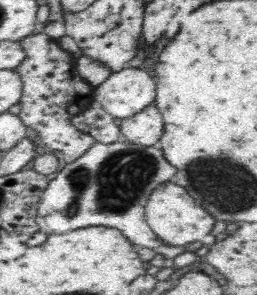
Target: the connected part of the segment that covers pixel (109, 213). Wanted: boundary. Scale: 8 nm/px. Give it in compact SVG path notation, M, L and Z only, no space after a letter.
M123 139L109 143L109 145L97 141L81 157L67 163L61 171L57 171L57 176L43 190L39 207L35 211L35 221L40 231L46 234L62 234L91 226L117 228L133 245L153 249L155 253L160 253L164 259L167 259L167 265L171 265L171 259L183 252L184 246L165 244L144 219L144 208L147 206L151 192L158 185L169 182L175 172L176 168L165 159L163 152L155 146L145 147Z

